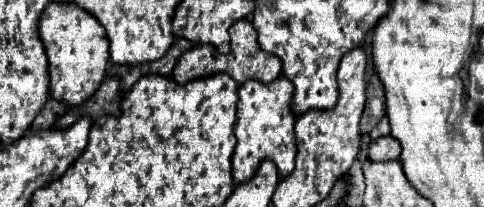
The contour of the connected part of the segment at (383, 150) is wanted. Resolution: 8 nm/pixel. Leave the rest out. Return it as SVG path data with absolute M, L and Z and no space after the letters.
M383 136L379 140L371 142L369 148L369 160L371 162L385 162L385 160L397 160L401 152L401 144L391 138L391 136Z

